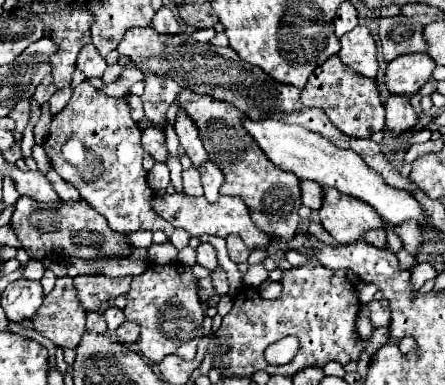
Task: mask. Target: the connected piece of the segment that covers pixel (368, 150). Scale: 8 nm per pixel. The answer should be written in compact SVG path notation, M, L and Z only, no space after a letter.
M133 27L123 35L123 55L131 57L135 63L139 63L139 69L143 73L155 73L155 75L167 75L183 89L191 89L197 93L207 93L219 101L227 101L235 105L239 111L243 111L253 121L265 121L265 119L277 119L283 123L299 123L307 127L309 131L321 133L325 139L329 139L333 145L341 149L353 149L363 157L363 161L373 167L377 173L383 175L383 179L397 187L413 193L417 185L409 177L401 177L399 171L393 169L393 165L385 159L379 145L371 139L355 139L345 133L341 133L337 127L331 125L329 117L321 109L309 109L299 101L299 89L287 83L279 83L273 77L269 77L263 69L255 65L247 65L241 61L241 57L231 47L217 47L211 43L199 43L189 33L157 33L153 27Z

